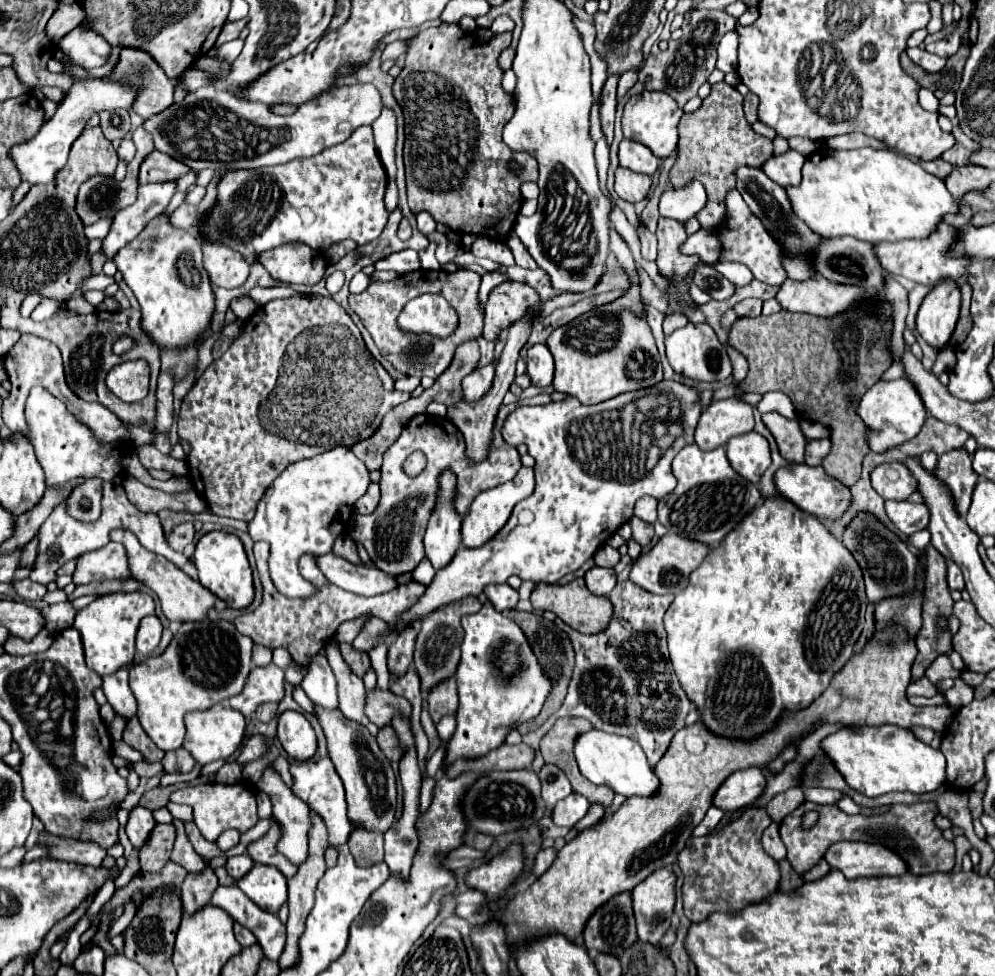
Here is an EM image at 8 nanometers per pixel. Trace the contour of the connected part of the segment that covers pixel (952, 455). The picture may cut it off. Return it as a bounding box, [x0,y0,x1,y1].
[936,449,978,515]

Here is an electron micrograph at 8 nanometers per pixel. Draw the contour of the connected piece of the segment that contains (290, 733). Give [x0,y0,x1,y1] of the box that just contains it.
[278,711,316,761]

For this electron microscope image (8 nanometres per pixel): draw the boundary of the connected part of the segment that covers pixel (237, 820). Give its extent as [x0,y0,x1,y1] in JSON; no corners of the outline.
[170,783,258,841]

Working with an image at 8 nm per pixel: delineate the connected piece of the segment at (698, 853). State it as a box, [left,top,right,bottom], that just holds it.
[678,809,780,923]

